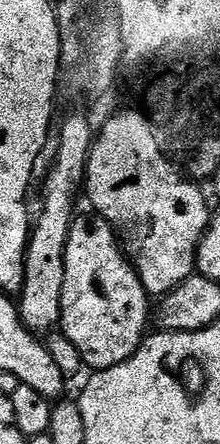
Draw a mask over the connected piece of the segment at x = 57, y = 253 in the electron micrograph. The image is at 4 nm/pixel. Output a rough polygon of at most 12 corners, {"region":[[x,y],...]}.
{"region":[[82,115],[57,128],[54,164],[26,245],[22,323],[62,316],[64,253],[96,138]]}

